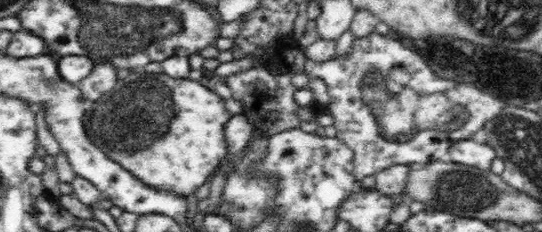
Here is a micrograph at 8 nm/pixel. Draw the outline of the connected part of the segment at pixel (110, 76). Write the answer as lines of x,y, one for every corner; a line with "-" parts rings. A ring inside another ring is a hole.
110,61
94,62
94,68
77,82
82,97
91,101
98,100
105,92
111,92
118,80
118,71

